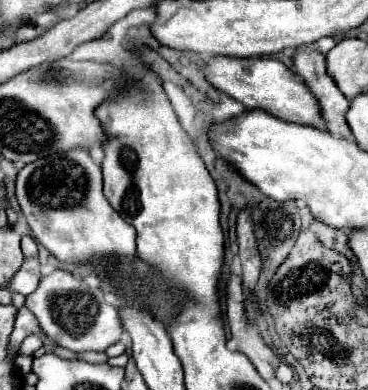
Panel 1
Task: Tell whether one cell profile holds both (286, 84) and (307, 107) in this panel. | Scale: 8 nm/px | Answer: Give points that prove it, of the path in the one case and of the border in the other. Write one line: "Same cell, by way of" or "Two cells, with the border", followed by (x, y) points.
Same cell, by way of (298, 93)

